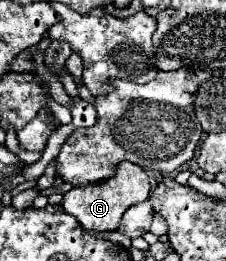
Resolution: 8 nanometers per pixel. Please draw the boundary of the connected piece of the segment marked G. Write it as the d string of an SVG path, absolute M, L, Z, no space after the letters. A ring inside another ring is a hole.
M123 160L123 162L117 164L115 174L111 178L107 178L103 182L97 182L97 184L75 186L73 190L69 190L63 196L61 206L67 214L75 216L85 230L97 230L97 232L117 230L123 212L127 208L135 206L135 204L145 202L149 198L149 192L151 192L151 184L149 184L147 172L143 168L139 168L137 164Z

